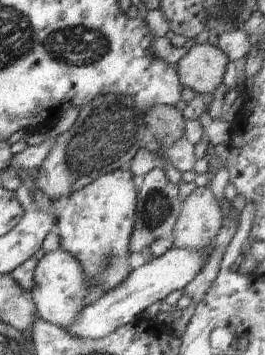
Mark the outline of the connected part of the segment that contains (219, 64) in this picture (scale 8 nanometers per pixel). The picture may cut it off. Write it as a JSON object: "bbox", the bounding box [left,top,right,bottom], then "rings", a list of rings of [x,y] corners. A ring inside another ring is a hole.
{"bbox":[175,44,229,94],"rings":[[[195,44],[175,63],[178,80],[196,93],[212,94],[222,84],[229,61],[217,46]]]}

